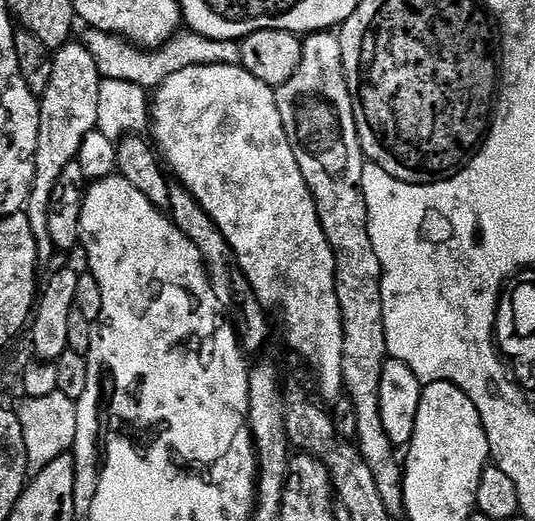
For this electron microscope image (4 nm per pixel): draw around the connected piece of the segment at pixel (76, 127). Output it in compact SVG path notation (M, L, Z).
M75 40L60 46L51 59L51 75L45 92L39 98L39 139L35 153L35 185L31 187L31 197L27 199L25 213L33 228L33 236L39 241L39 257L47 260L56 249L49 236L47 209L53 188L61 172L69 163L76 161L78 149L85 134L96 129L98 86L101 77L93 56L86 47Z

